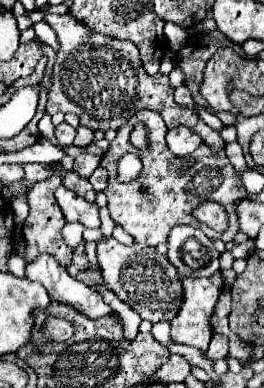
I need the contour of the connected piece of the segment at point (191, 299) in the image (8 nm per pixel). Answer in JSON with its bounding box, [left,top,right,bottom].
[171,272,223,352]

